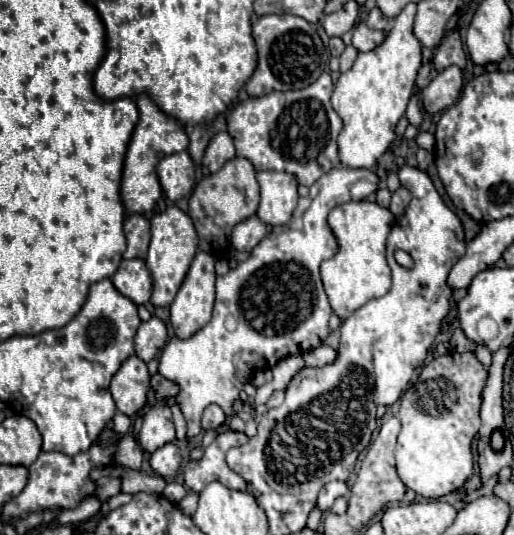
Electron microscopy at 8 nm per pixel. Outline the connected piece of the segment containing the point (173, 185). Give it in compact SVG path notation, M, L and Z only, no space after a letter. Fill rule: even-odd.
M187 151L167 155L157 165L157 177L171 201L179 201L193 191L195 185L195 165Z

